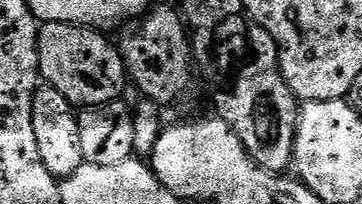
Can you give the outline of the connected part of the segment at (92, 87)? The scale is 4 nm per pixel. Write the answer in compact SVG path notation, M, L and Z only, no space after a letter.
M47 22L40 30L40 75L47 84L52 85L73 107L95 107L109 105L117 100L126 84L124 59L115 44L107 41L103 32L86 29L83 25L63 25L62 23Z

